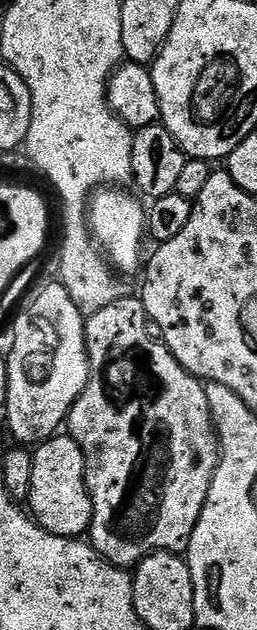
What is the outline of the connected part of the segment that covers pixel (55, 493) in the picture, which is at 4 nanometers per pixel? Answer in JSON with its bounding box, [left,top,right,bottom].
[28,433,94,539]

